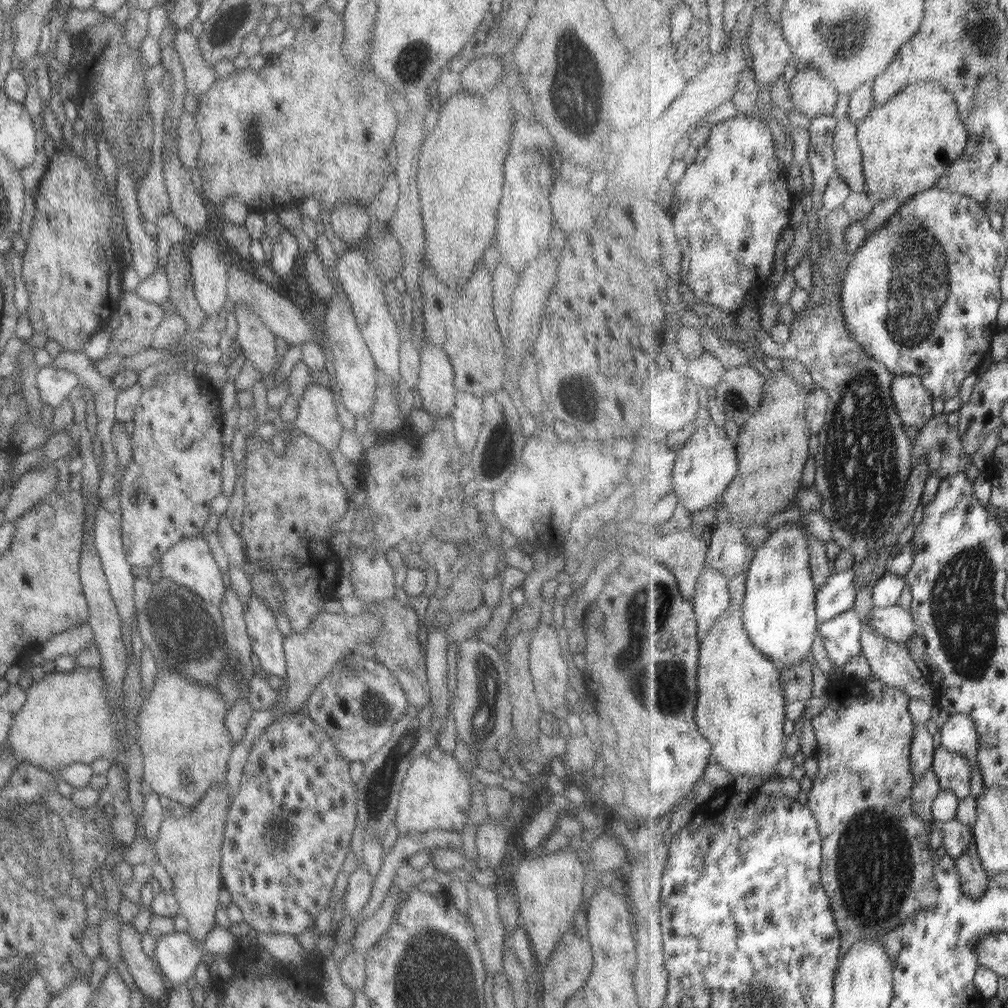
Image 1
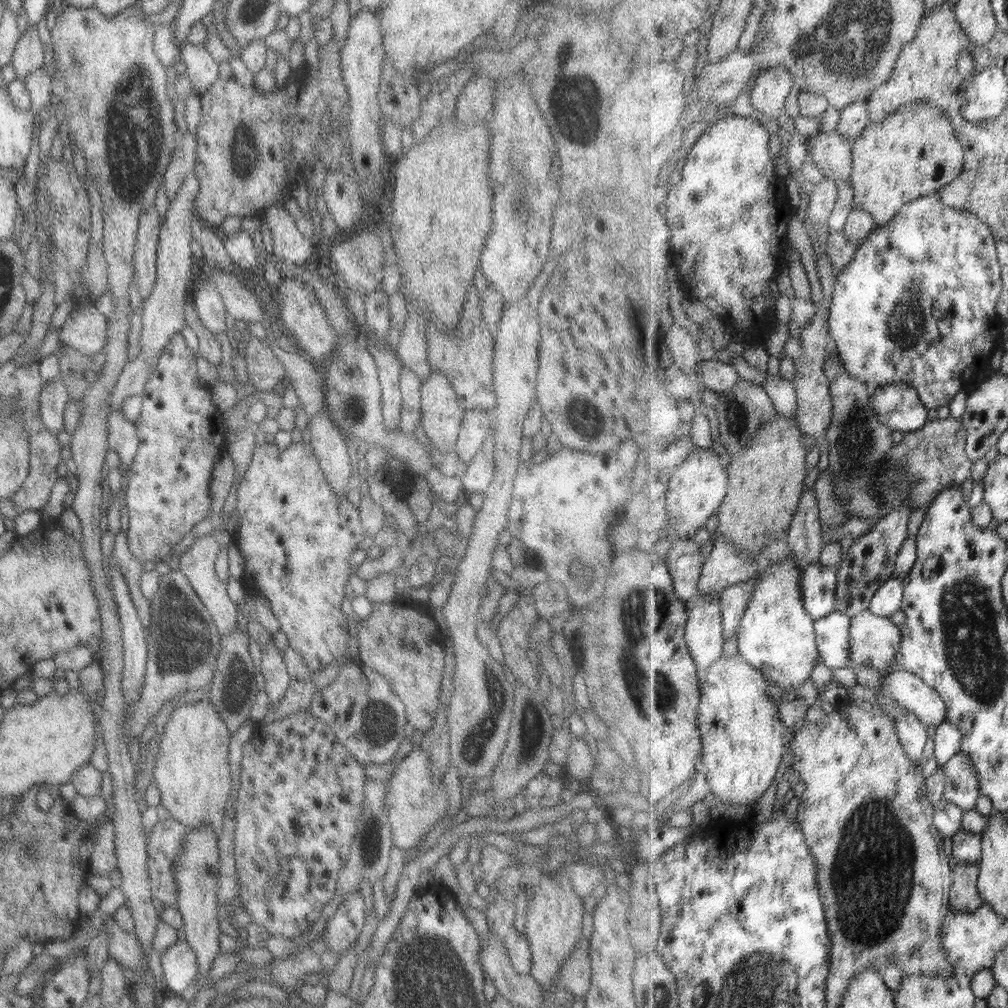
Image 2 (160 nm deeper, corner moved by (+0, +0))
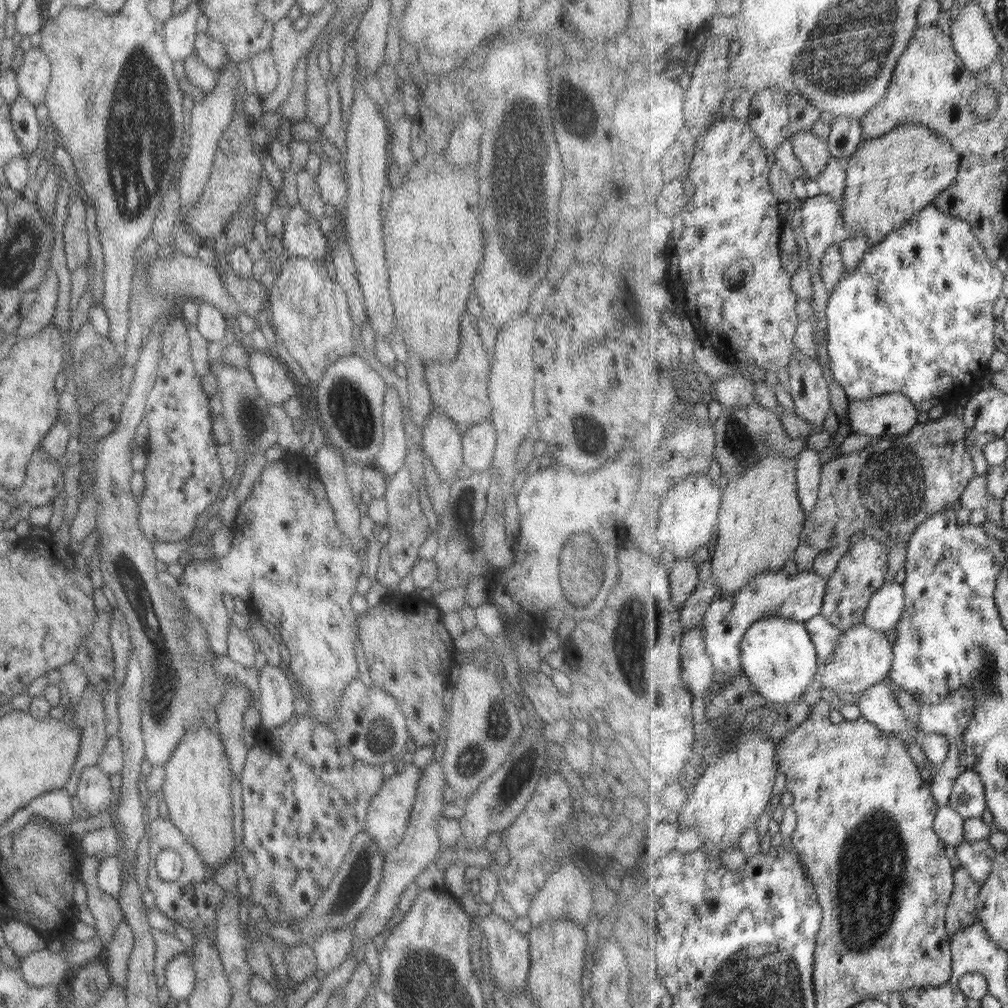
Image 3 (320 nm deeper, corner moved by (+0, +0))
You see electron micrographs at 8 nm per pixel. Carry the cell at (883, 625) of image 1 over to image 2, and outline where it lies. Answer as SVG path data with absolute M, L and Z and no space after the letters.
M867 610L852 618L850 628L850 664L857 674L862 666L883 672L900 651L902 630L888 616Z

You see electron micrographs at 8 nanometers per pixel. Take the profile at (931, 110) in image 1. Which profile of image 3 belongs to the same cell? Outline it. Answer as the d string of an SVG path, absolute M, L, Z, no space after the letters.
M901 125L881 138L865 140L855 154L845 161L846 189L842 206L842 220L847 232L862 230L875 246L885 240L888 234L901 228L910 218L932 204L958 177L962 158L948 140L935 134L925 125Z

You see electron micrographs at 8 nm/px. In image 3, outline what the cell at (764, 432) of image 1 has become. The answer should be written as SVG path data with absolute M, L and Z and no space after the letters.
M770 448L757 465L747 469L743 475L724 483L724 498L710 554L712 576L719 596L737 594L758 574L783 571L783 566L795 557L799 546L803 543L807 515L798 495L797 468L799 468L797 457L785 457L783 452Z

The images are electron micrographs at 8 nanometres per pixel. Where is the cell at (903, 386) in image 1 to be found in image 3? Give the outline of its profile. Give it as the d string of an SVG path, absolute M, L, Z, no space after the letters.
M891 393L863 401L849 402L848 418L851 433L867 434L873 439L909 434L919 424L919 411L915 403L903 393Z

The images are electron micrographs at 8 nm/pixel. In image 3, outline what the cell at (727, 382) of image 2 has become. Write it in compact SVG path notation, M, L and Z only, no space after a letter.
M738 371L733 374L712 385L714 398L723 408L749 407L755 401L755 386Z

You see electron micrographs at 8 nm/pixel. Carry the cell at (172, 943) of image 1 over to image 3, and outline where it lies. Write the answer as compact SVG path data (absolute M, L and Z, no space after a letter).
M186 953L176 955L164 968L165 990L173 1000L185 1001L194 987L192 960Z

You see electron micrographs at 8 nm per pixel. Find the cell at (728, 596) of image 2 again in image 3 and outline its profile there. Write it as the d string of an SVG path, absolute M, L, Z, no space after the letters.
M814 570L799 571L795 575L779 572L758 574L733 596L717 596L709 606L701 625L704 625L704 643L714 668L714 680L721 687L743 673L741 643L746 632L762 618L778 614L797 622L807 622L823 612L828 579Z

